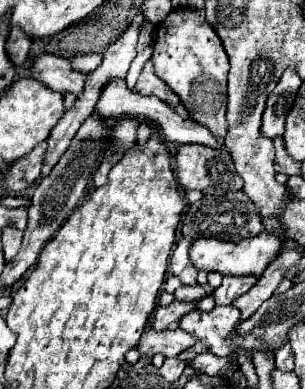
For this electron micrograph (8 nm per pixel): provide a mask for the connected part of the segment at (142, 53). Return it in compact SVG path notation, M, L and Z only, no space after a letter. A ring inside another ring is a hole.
M149 22L149 26L147 26L147 28L143 28L143 30L141 30L141 34L139 34L137 58L131 62L131 68L129 68L127 76L125 76L127 86L129 86L129 88L133 88L133 86L135 86L135 82L137 82L137 72L141 72L143 64L151 58L151 50L153 50L153 32L155 32L155 26Z

